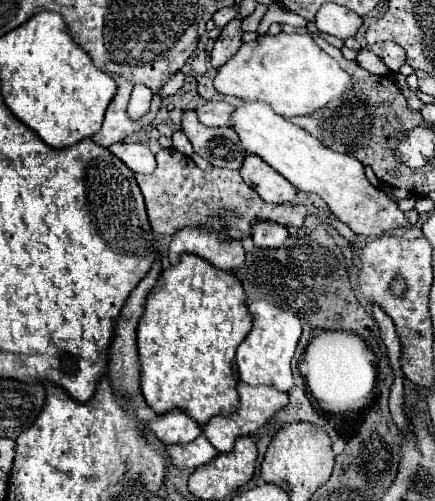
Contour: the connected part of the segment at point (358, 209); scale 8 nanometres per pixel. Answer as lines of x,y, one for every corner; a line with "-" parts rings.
243,101
237,105
231,115
231,123
247,153
265,159
269,167
281,173
299,191
311,191
319,195
329,205
333,215
349,225
355,235
377,237
399,227
413,227
397,203
393,203
381,189
367,181
363,165
355,157
327,149
305,129
273,113
273,109
263,101

